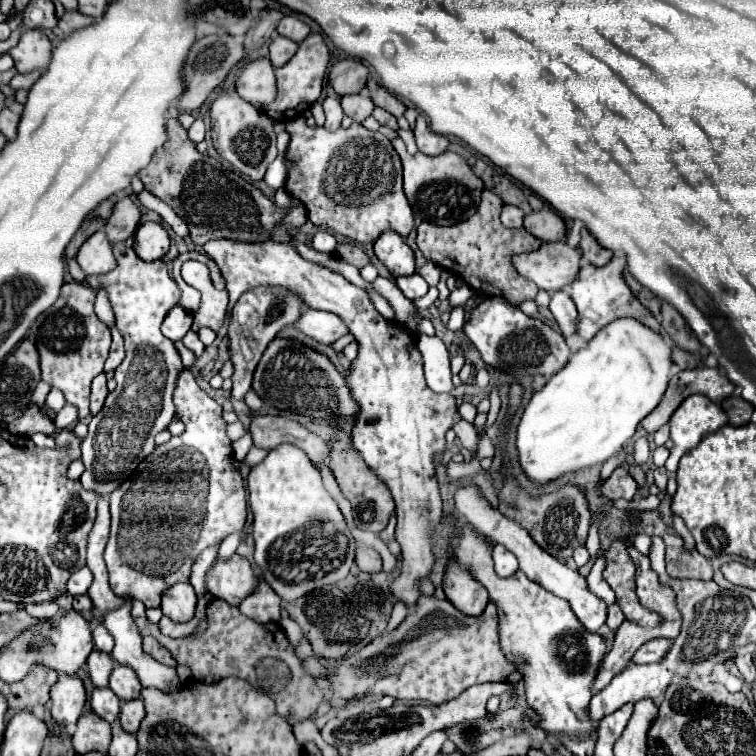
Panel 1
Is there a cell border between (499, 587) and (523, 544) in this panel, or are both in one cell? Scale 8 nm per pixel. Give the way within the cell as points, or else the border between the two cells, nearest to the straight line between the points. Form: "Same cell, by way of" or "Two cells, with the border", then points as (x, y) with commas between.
Two cells, with the border (519, 569), (525, 572), (530, 580), (540, 584), (548, 592), (552, 592), (552, 594), (567, 600), (574, 614), (576, 614)

